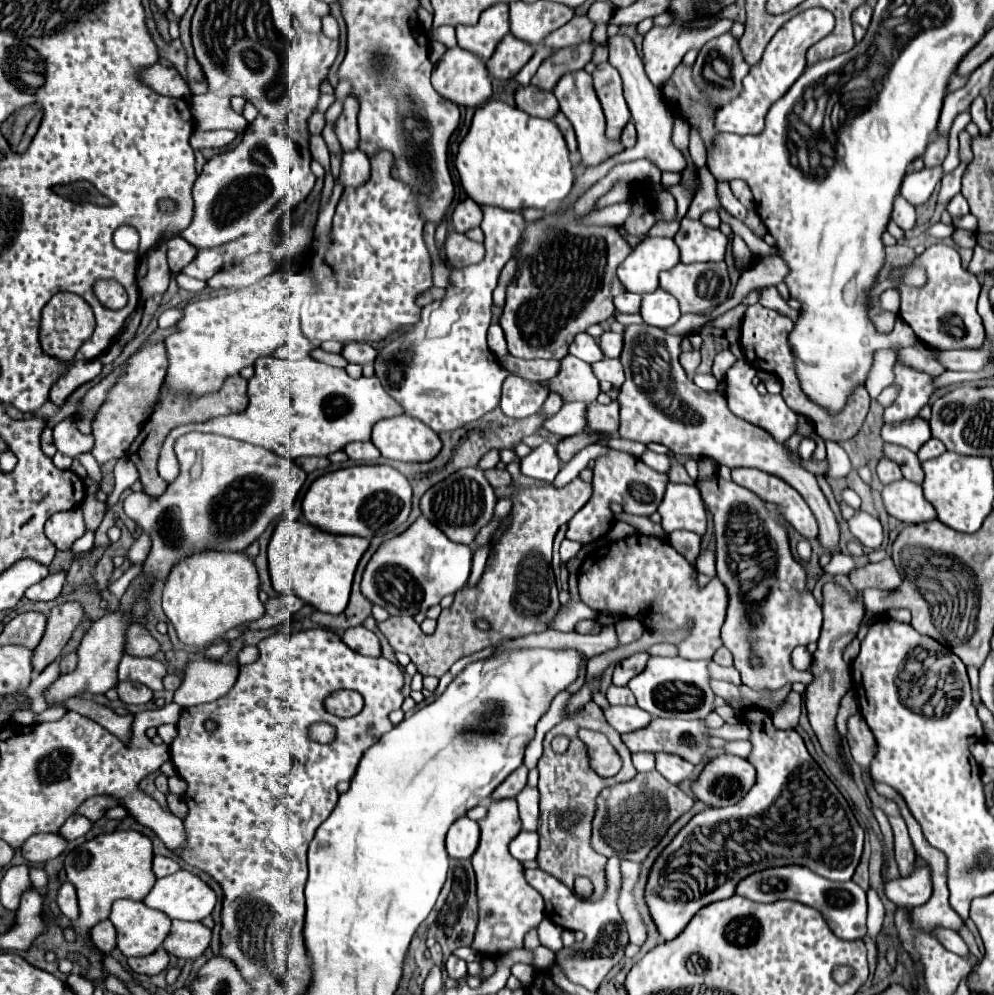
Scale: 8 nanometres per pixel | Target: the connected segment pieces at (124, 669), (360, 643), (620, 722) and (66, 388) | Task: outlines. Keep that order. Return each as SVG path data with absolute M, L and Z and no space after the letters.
M125 655L119 663L119 681L137 681L147 685L153 691L161 691L163 689L163 677L167 673L167 667L153 659L153 657L133 657L133 655Z
M363 625L345 629L341 633L341 641L361 655L369 655L369 657L379 657L381 655L381 645L379 645L377 635L371 633L369 629L365 629Z
M609 707L603 711L605 719L609 721L609 725L613 725L619 733L631 733L631 731L639 731L645 729L653 717L649 713L645 713L639 707Z
M93 359L93 361L77 361L53 385L53 389L51 389L51 401L55 401L57 405L63 403L63 399L69 393L73 393L79 385L95 379L99 373L101 373L101 363L97 359Z

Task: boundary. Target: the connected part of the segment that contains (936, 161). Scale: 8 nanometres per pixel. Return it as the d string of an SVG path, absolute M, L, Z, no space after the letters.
M935 137L923 153L923 163L925 167L937 167L943 163L945 155L947 155L947 137Z

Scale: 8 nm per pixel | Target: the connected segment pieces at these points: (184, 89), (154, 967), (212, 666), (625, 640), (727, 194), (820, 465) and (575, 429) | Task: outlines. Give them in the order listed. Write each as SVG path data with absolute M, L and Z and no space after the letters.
M155 63L141 71L141 81L153 87L155 93L167 97L189 99L190 89L186 80L172 66Z
M159 947L155 953L147 955L147 957L131 957L129 961L129 967L135 971L135 973L143 973L143 975L157 975L161 973L167 963L169 963L169 953Z
M191 661L181 687L175 691L175 703L185 707L215 701L231 691L239 675L239 667L215 661Z
M621 619L617 623L619 645L629 645L629 643L637 641L643 635L643 631L645 631L645 627L637 619Z
M721 181L719 187L717 187L717 193L719 193L719 199L721 199L723 209L725 209L729 215L733 215L735 219L745 221L745 217L747 217L747 209L733 197L733 193L731 193L731 189L729 189L729 183Z
M801 459L801 465L803 465L805 469L813 473L815 476L819 474L825 475L825 471L827 471L827 467L828 467L827 459L821 462L816 462L812 460L806 461Z
M565 403L561 407L561 411L557 415L553 415L551 419L545 421L545 429L549 429L551 433L569 437L569 435L577 435L585 429L585 403Z

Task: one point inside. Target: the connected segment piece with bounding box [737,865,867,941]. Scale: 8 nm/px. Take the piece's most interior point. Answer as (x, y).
(843, 905)

